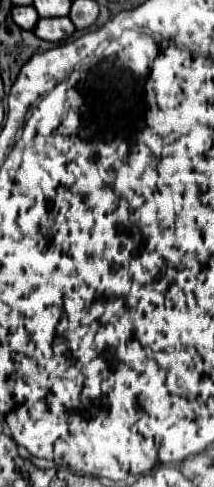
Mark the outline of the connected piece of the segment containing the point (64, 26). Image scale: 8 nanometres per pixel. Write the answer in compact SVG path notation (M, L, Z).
M39 18L39 22L33 28L33 34L41 40L59 42L65 36L69 36L73 30L75 26L69 18Z

